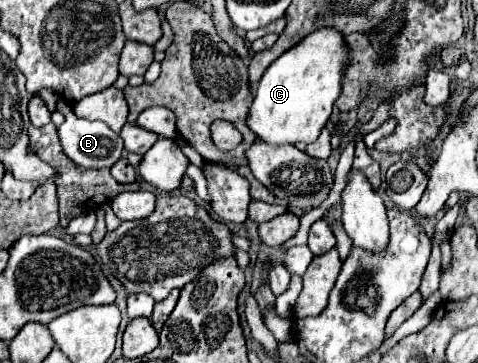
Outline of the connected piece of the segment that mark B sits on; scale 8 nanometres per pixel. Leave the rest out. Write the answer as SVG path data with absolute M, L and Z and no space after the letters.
M73 112L59 126L65 156L83 168L111 168L123 156L123 140L103 122L77 118Z

